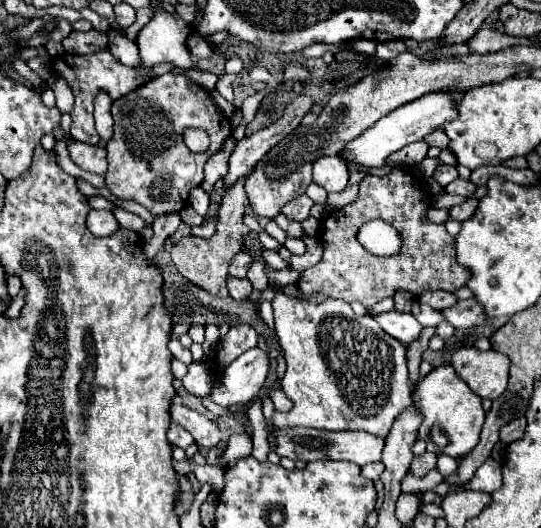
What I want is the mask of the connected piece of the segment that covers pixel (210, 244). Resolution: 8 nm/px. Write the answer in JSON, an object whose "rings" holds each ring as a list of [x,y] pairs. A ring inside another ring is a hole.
{"rings":[[[242,176],[236,184],[232,184],[220,202],[218,208],[218,224],[216,224],[216,232],[210,238],[198,238],[198,236],[186,236],[182,240],[178,240],[172,246],[172,262],[176,264],[178,272],[198,284],[200,288],[204,288],[210,294],[216,294],[220,298],[228,296],[228,288],[226,288],[226,276],[228,276],[228,262],[234,254],[240,252],[240,246],[244,244],[244,236],[250,232],[250,228],[244,224],[244,210],[248,206],[248,198],[244,192],[244,180],[246,176]]]}

